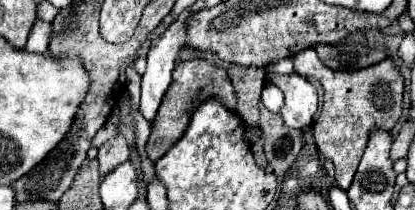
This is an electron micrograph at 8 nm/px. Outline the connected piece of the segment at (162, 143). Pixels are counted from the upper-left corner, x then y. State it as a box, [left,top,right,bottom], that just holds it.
[147,59,235,163]

